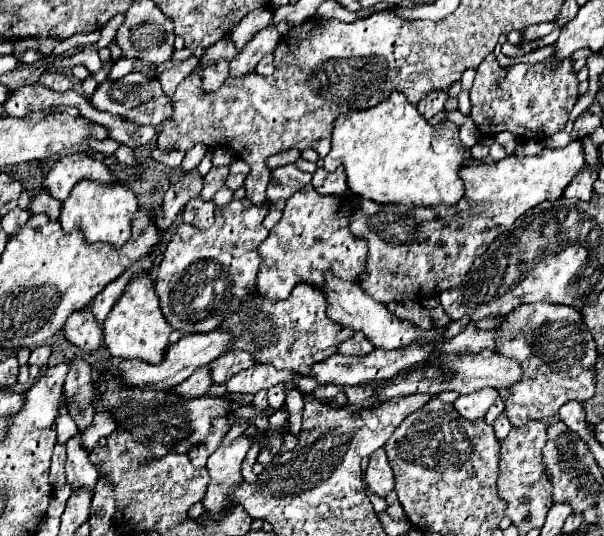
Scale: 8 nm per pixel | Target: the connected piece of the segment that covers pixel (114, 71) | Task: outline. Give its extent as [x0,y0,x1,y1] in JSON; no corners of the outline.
[107,59,137,79]

